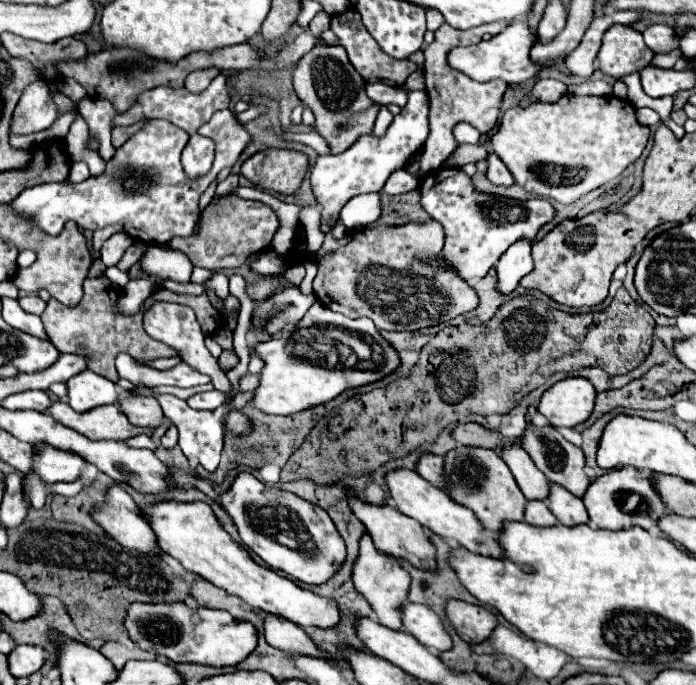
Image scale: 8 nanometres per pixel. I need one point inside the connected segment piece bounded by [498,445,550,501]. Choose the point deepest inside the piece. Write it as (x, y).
(532, 482)

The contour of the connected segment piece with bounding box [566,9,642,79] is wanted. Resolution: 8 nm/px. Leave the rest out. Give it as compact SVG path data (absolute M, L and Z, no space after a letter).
M614 11L614 13L604 13L600 17L594 17L594 21L590 23L590 27L586 29L580 45L566 57L566 67L570 69L570 73L588 79L594 73L594 59L596 53L600 49L600 41L602 35L606 33L606 29L612 23L624 23L624 25L632 25L636 21L640 21L642 15L640 11Z

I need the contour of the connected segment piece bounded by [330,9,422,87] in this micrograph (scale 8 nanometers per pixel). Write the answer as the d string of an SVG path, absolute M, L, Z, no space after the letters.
M348 9L348 11L332 17L330 29L334 31L334 35L338 39L338 45L342 45L346 49L348 59L354 65L354 69L360 73L365 81L381 81L386 85L390 85L390 87L396 87L396 85L402 85L410 73L422 69L422 65L416 65L416 63L412 63L408 59L400 61L400 59L394 59L388 53L384 53L380 49L380 45L376 43L376 39L370 37L370 33L366 31L366 27L364 27L364 23L360 19L360 13L356 9Z

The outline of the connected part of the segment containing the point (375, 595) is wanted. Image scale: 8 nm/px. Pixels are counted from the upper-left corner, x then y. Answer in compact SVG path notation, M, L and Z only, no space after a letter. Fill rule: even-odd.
M366 535L360 541L360 555L356 559L354 565L354 585L356 591L360 591L372 605L374 613L378 615L380 623L386 625L388 629L402 629L402 615L400 609L408 603L408 591L410 591L410 573L406 569L400 567L400 563L384 553L380 553L372 539L368 539Z

